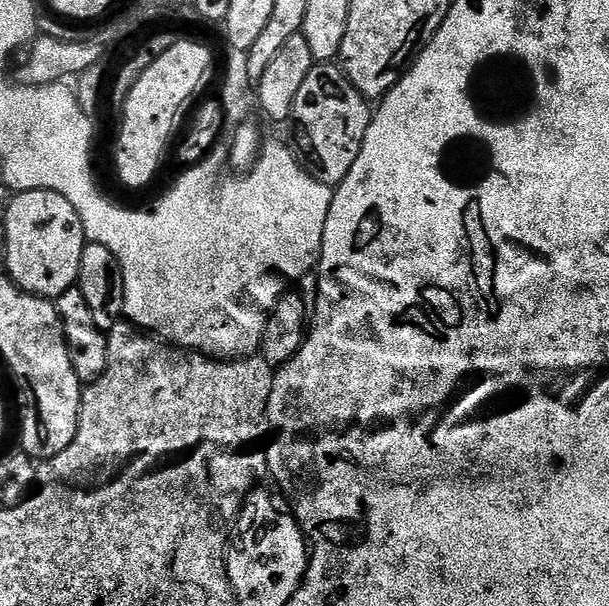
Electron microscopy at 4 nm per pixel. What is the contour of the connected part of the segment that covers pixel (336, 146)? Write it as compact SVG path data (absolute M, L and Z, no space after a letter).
M318 62L312 70L308 70L308 78L304 78L300 91L296 93L292 120L293 123L298 123L298 128L302 131L302 148L307 156L305 159L310 159L315 164L313 174L316 179L331 186L342 183L348 170L352 170L352 162L356 162L360 154L360 146L364 146L371 115L372 108L366 97L360 94L360 90L356 90L356 86L352 86L352 82L337 63Z

